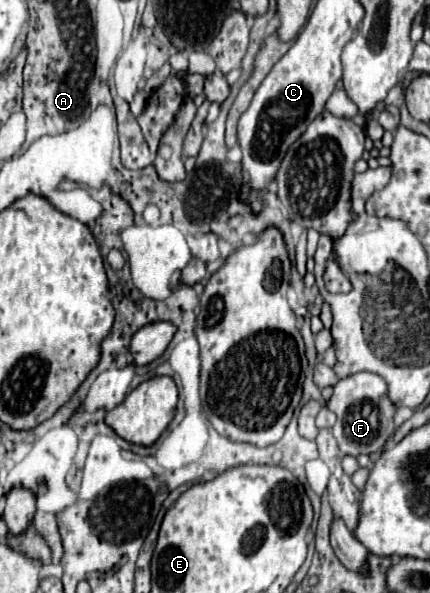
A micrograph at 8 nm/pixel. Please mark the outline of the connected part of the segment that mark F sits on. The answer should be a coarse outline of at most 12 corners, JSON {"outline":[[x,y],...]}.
{"outline":[[376,373],[336,383],[326,407],[344,455],[376,453],[394,405]]}

